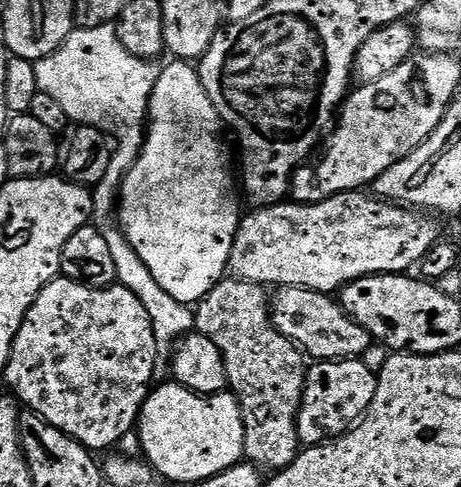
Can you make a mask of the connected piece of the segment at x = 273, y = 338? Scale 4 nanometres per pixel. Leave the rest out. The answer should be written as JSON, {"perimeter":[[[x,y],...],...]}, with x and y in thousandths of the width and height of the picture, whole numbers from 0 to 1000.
{"perimeter":[[[477,577],[423,634],[423,676],[462,696],[484,723],[499,805],[527,834],[527,867],[536,873],[527,920],[534,945],[570,967],[603,967],[633,955],[653,928],[649,838],[670,741],[638,700],[597,676],[581,595],[547,577]]]}

